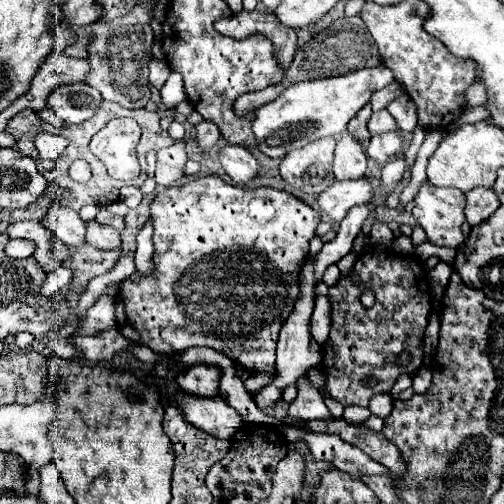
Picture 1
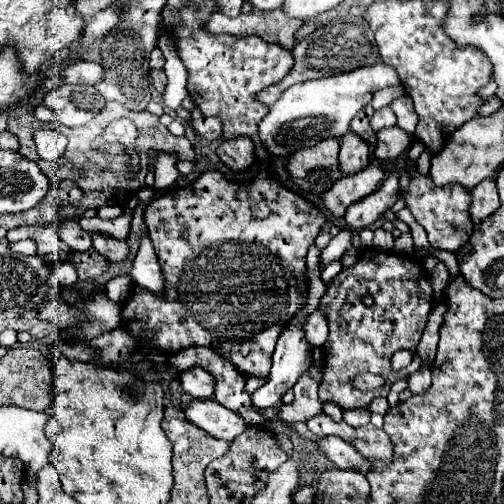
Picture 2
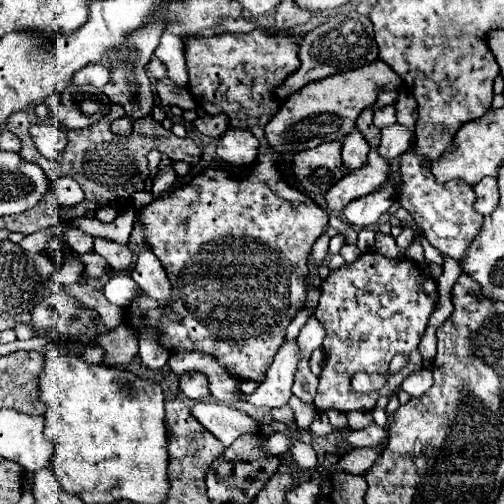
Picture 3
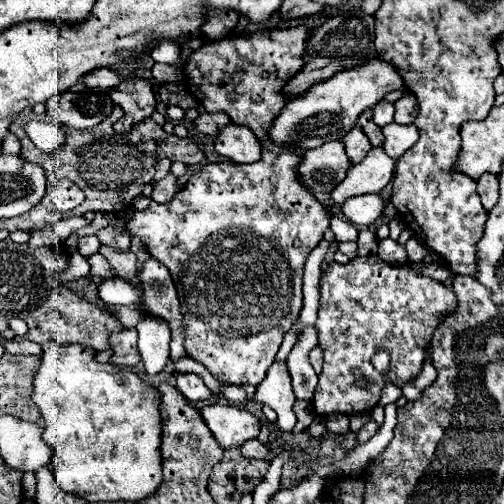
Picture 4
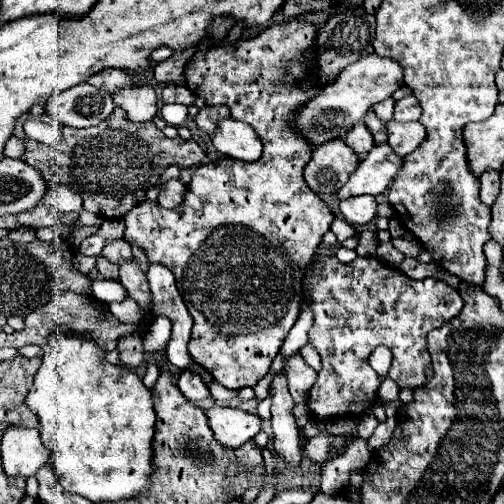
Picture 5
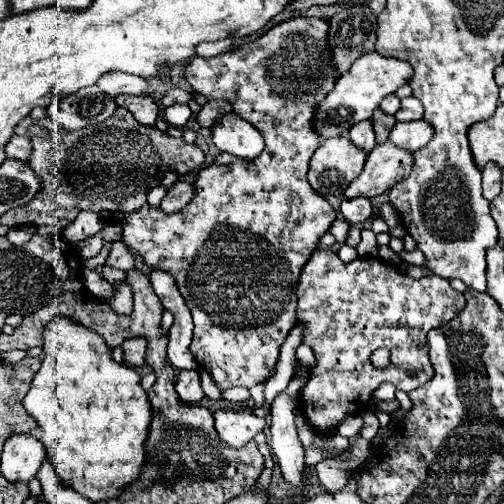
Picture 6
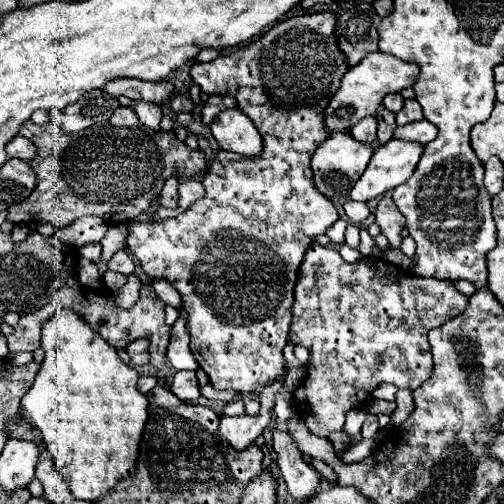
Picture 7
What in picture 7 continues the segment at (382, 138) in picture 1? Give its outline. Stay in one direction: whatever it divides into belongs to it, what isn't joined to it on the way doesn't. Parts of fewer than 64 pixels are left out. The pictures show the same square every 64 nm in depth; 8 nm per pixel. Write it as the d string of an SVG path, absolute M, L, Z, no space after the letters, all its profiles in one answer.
M420 120L420 122L414 122L414 124L398 126L396 132L394 132L396 138L414 140L414 142L420 142L420 144L428 144L436 134L438 134L438 128L432 126L432 122L428 122L428 120Z

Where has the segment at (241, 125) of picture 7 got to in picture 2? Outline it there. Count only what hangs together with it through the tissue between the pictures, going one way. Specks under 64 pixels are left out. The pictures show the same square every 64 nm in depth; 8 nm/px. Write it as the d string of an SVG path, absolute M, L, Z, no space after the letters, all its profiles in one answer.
M246 136L242 138L232 138L232 140L224 140L218 148L216 148L218 158L234 172L242 172L248 170L254 162L254 142Z

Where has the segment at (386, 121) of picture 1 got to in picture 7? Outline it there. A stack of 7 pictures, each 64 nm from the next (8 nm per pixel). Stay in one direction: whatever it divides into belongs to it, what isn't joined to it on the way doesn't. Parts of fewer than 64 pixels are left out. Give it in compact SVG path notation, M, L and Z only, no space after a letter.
M388 94L388 96L384 96L384 100L382 100L382 106L388 108L390 112L400 112L402 104L404 104L404 98L402 98L400 94Z

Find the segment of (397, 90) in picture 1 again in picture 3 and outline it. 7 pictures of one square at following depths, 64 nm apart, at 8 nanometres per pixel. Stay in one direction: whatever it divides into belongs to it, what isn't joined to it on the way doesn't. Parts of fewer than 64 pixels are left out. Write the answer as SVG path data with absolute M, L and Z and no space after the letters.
M397 90L383 91L380 94L378 94L378 98L374 107L382 108L387 105L392 105L396 102L398 95L399 93Z

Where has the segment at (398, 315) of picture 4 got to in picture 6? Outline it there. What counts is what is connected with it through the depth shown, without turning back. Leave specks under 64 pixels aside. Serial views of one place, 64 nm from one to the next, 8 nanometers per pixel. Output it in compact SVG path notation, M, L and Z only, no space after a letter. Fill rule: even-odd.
M316 248L302 268L298 282L298 322L304 324L302 342L314 350L316 366L310 368L310 378L300 392L300 410L304 412L308 424L320 432L334 432L348 414L356 414L366 408L372 392L382 382L392 382L398 390L410 392L420 384L426 384L432 378L432 364L428 358L426 334L432 328L448 324L454 316L464 310L466 298L456 292L448 280L440 276L422 276L410 278L402 274L394 264L388 264L380 258L356 258L354 262L342 262L336 252ZM376 348L390 350L390 364L386 368L376 368L370 362L370 356Z

